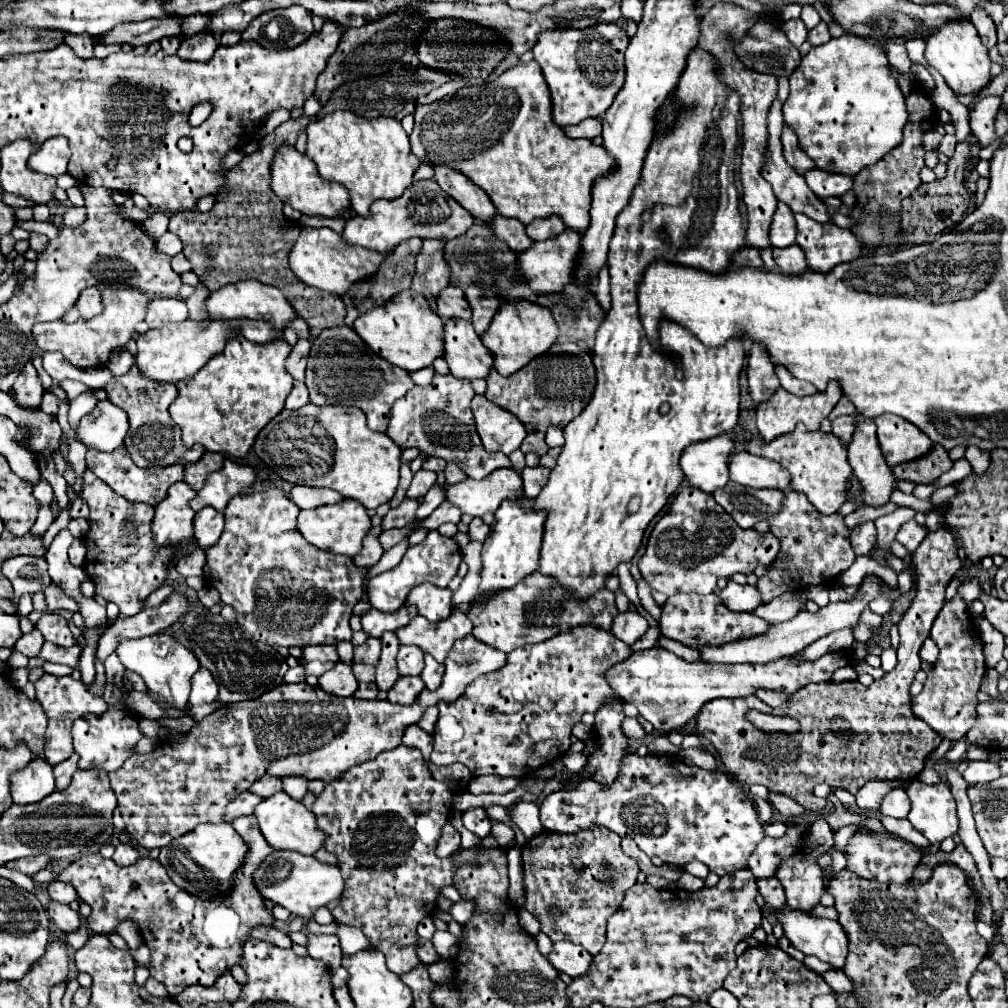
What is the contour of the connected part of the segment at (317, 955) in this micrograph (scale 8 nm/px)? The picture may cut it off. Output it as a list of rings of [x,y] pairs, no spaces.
[[[309,933],[307,937],[309,937],[307,949],[309,949],[309,955],[311,955],[313,959],[323,961],[329,969],[341,965],[343,953],[341,953],[337,935],[311,935],[311,933]]]

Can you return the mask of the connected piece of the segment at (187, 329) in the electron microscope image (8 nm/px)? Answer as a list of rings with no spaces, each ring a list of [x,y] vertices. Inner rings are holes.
[[[185,319],[181,323],[169,323],[161,329],[151,329],[137,339],[137,367],[143,375],[157,379],[161,383],[177,383],[181,379],[193,377],[213,355],[219,355],[227,341],[239,335],[227,321],[193,321]]]

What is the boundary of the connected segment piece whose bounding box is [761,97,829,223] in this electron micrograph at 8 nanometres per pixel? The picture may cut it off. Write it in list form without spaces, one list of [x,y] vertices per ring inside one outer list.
[[[775,97],[773,105],[769,107],[769,115],[767,115],[767,131],[769,131],[769,137],[767,137],[767,147],[765,147],[765,151],[763,151],[763,155],[765,155],[765,165],[763,165],[763,169],[761,169],[761,175],[771,183],[773,191],[775,191],[775,197],[777,197],[779,201],[787,203],[793,213],[805,213],[805,215],[809,215],[811,219],[817,219],[819,223],[825,223],[825,221],[829,221],[825,203],[823,203],[821,199],[817,199],[817,197],[813,195],[813,191],[809,191],[805,179],[803,179],[801,175],[797,175],[797,173],[785,163],[785,157],[783,157],[783,153],[781,153],[781,131],[783,131],[783,113],[781,113],[781,107],[783,107],[781,99]]]

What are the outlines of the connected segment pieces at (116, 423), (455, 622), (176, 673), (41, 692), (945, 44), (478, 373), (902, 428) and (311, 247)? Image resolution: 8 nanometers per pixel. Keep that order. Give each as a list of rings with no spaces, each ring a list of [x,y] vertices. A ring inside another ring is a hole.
[[[109,399],[99,401],[91,413],[87,413],[79,427],[77,439],[87,449],[97,451],[115,451],[123,445],[125,433],[129,429],[129,421],[125,411],[113,405]]]
[[[455,607],[451,617],[441,623],[429,623],[425,617],[417,615],[409,625],[397,629],[395,633],[403,645],[417,645],[425,653],[443,661],[455,639],[469,635],[471,629],[473,623],[469,623],[467,615]]]
[[[151,635],[141,639],[127,639],[115,649],[115,653],[129,671],[135,671],[143,677],[147,691],[153,693],[159,703],[165,703],[167,707],[175,707],[175,709],[187,707],[191,677],[199,669],[199,663],[197,657],[191,651],[187,651],[181,643],[177,643],[169,635]]]
[[[43,673],[37,681],[35,681],[35,693],[37,693],[37,699],[41,701],[41,705],[45,707],[45,713],[47,713],[47,719],[49,719],[49,725],[47,725],[47,731],[45,731],[45,761],[57,765],[65,759],[71,757],[73,753],[73,739],[71,739],[71,725],[77,717],[85,715],[85,713],[103,713],[107,703],[101,699],[101,697],[95,697],[91,695],[85,685],[81,681],[75,681],[71,675],[65,675],[65,677],[55,677],[55,675],[49,675],[49,673]]]
[[[947,23],[941,31],[935,31],[925,43],[925,59],[935,67],[955,95],[975,95],[991,83],[991,59],[987,47],[981,43],[977,29],[965,23]]]
[[[447,319],[443,323],[443,359],[459,379],[487,377],[493,367],[489,349],[483,347],[471,321]]]
[[[897,415],[875,417],[875,425],[877,441],[889,467],[917,459],[933,445],[933,441],[923,431],[919,431],[919,427],[913,427],[909,421]]]
[[[303,227],[301,233],[299,233],[299,239],[295,241],[291,253],[289,253],[289,265],[291,265],[291,271],[307,285],[311,287],[317,287],[317,289],[323,289],[323,291],[329,291],[329,293],[335,293],[335,295],[341,295],[349,289],[351,283],[355,283],[357,279],[363,279],[367,275],[371,275],[379,263],[383,261],[383,255],[379,253],[373,253],[373,251],[365,251],[361,247],[353,247],[349,249],[345,245],[345,241],[341,239],[339,233],[335,233],[333,229],[329,227],[321,227],[321,229],[311,229],[311,227]],[[351,257],[361,257],[359,259],[359,267],[355,267],[351,263]]]

